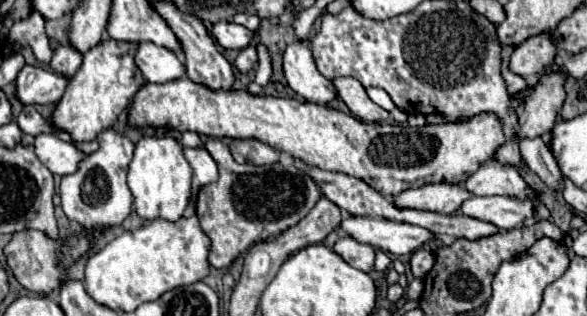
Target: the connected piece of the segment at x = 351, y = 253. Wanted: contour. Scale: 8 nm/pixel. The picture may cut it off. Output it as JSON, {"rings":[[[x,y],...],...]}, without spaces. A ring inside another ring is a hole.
{"rings":[[[341,237],[335,245],[333,251],[339,253],[351,267],[361,269],[361,271],[373,271],[373,261],[375,261],[375,251],[367,243],[359,243],[353,237]]]}

